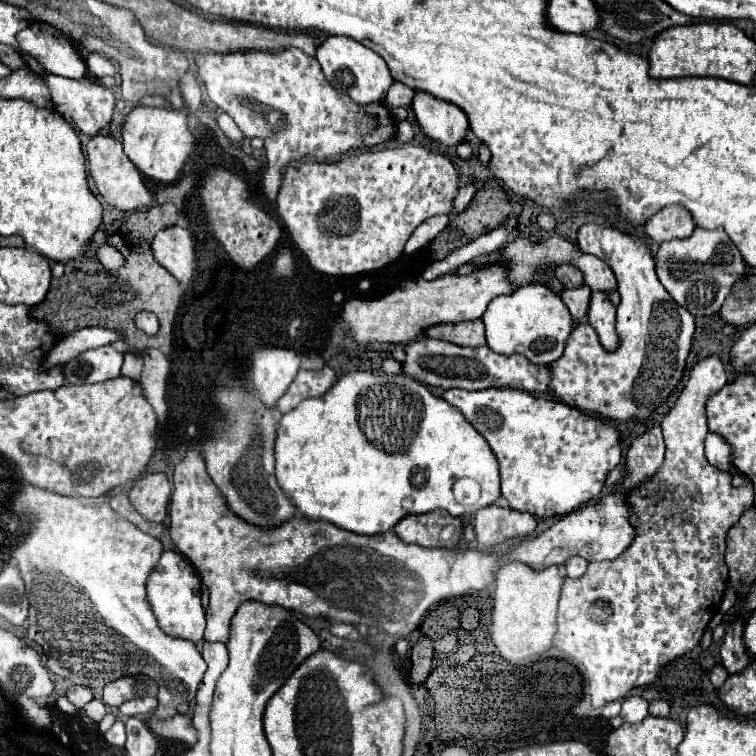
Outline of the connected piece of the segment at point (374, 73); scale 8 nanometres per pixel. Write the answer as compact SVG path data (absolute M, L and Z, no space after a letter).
M326 37L326 41L318 47L316 59L322 67L322 73L330 81L332 87L338 87L338 91L346 91L346 95L356 101L358 105L370 105L370 103L382 103L390 85L394 83L390 69L386 67L386 61L376 55L374 51L362 47L362 43L346 37Z

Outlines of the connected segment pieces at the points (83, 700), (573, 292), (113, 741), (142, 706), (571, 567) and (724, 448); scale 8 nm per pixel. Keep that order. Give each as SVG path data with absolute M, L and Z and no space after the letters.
M74 685L74 687L70 687L70 689L66 691L66 697L68 697L68 701L74 703L76 707L84 707L84 705L94 697L94 693L92 693L92 689L88 689L88 687Z
M582 285L582 287L576 287L576 289L564 289L562 291L562 301L564 305L568 307L572 319L576 321L582 321L588 313L588 305L590 305L590 287L588 285Z
M118 719L118 721L114 723L114 727L112 727L108 733L104 733L104 739L106 739L108 745L122 749L122 747L124 747L124 741L126 741L126 735L124 735L124 721Z
M144 697L144 699L130 699L126 703L122 703L122 707L118 707L118 713L122 717L136 717L136 715L144 715L154 711L158 705L158 701L154 697Z
M570 557L566 563L564 563L564 569L566 569L566 575L568 577L580 577L588 567L588 561L582 559L582 557Z
M708 433L708 437L706 437L706 459L710 461L710 465L714 465L722 471L736 471L736 467L732 463L732 447L724 441L726 439L722 439L722 435Z

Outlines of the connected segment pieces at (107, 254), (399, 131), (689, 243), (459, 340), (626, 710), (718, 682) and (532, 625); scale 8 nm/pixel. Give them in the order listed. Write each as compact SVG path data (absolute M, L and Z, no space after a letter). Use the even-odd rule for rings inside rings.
M102 245L102 247L98 249L98 253L96 253L96 259L98 259L106 269L112 269L112 271L116 271L116 269L120 269L120 267L126 265L124 255L122 255L118 249L114 249L112 245Z
M408 121L398 123L398 127L396 127L396 139L402 141L402 143L408 143L412 137L414 137L414 131L412 131L410 123Z
M696 227L688 239L674 239L662 243L656 253L656 273L660 283L672 295L672 299L692 311L696 317L716 315L728 297L732 285L744 275L744 261L736 245L722 229L700 229ZM696 293L696 303L694 303Z
M482 319L478 321L464 321L464 323L442 323L426 329L426 337L444 339L454 345L472 345L482 347L486 345L486 331Z
M628 697L628 699L622 701L620 717L626 723L638 723L638 721L642 721L648 715L648 707L650 707L650 703L646 699L642 699L642 697Z
M716 665L716 667L712 669L712 673L710 673L712 685L718 689L718 687L722 687L722 683L726 683L726 679L728 679L728 671L726 671L722 665Z
M522 561L504 563L496 571L496 587L492 593L492 641L500 653L510 663L516 663L524 657L538 655L552 647L554 631L558 631L558 599L562 593L564 575L558 565L534 571Z

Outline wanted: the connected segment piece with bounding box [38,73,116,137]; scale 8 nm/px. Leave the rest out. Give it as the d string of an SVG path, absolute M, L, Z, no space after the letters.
M44 73L44 75L38 75L42 77L42 81L46 83L46 87L50 89L50 95L52 95L52 103L54 103L54 109L68 121L72 121L72 125L94 137L102 127L106 127L112 119L112 113L114 113L114 107L116 107L116 99L114 99L114 93L112 89L104 87L102 83L98 81L92 81L88 77L84 79L66 79L66 77L60 77L60 75L52 75L52 73Z

